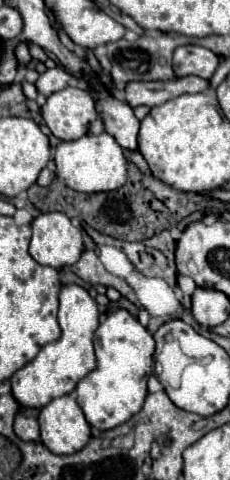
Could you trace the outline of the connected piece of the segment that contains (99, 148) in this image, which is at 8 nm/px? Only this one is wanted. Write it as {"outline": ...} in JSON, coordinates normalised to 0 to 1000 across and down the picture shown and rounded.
{"outline":[[[465,275],[439,279],[370,279],[343,292],[265,296],[239,317],[239,346],[248,346],[248,371],[335,396],[335,400],[474,400],[509,396],[543,383],[557,363],[557,338],[535,325],[535,308],[509,304],[500,288]]]}

